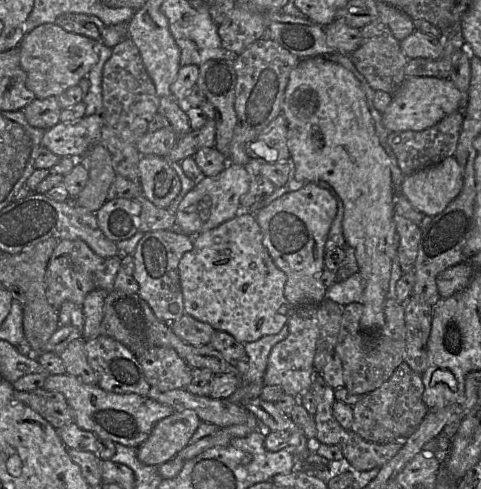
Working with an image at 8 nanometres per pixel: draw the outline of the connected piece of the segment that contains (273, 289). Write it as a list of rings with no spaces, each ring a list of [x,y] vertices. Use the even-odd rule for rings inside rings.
[[[241,211],[218,227],[193,237],[192,250],[186,252],[179,262],[179,278],[185,313],[210,324],[217,331],[229,333],[241,343],[279,333],[294,313],[294,306],[284,296],[287,276],[269,255],[261,227],[250,211]]]

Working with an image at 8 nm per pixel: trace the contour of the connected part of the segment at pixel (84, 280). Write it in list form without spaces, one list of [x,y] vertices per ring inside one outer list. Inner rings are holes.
[[[80,239],[59,240],[46,268],[46,297],[55,308],[70,301],[82,307],[86,296],[95,289],[109,293],[114,290],[114,281],[121,266],[122,255],[104,258],[97,255]]]

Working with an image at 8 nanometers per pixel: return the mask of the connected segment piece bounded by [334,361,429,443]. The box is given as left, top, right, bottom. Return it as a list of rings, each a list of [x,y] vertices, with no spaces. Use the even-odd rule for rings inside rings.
[[[403,361],[391,377],[375,390],[364,395],[355,395],[341,387],[334,390],[334,398],[352,406],[352,432],[366,441],[384,443],[401,441],[421,423],[429,411],[422,398],[423,392],[422,375]]]

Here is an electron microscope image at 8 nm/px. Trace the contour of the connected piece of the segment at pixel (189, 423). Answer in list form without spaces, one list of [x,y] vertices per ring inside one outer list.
[[[192,410],[174,412],[160,420],[152,429],[149,437],[138,446],[137,457],[145,465],[157,466],[174,459],[178,452],[191,443],[191,437],[202,421]]]

